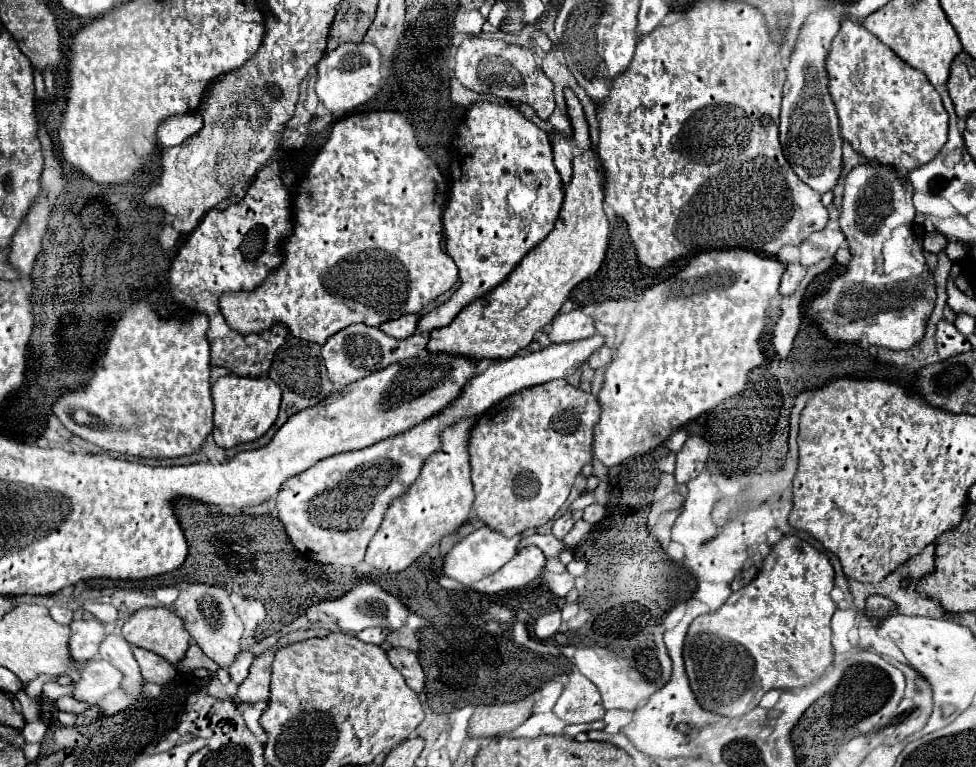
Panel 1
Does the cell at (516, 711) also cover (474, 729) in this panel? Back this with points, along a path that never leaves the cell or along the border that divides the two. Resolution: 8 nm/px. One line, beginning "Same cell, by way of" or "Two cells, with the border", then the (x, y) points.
Same cell, by way of (494, 717)

